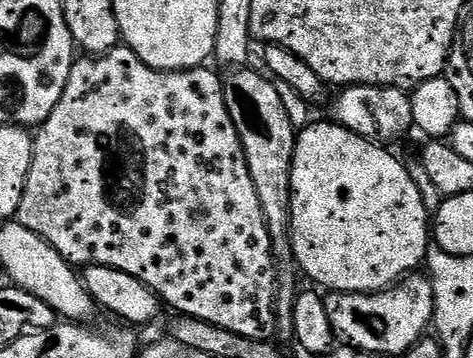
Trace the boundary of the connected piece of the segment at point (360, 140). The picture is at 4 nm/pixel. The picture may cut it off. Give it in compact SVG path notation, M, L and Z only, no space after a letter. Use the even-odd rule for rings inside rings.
M339 122L332 124L309 123L307 127L299 129L296 137L296 149L292 159L292 245L301 273L308 276L316 285L324 290L333 292L382 292L392 287L397 280L415 273L416 268L425 263L430 247L430 208L424 205L424 196L418 185L412 181L410 173L404 169L404 164L396 156L387 152L387 147L379 143L372 143L366 137L359 136Z

